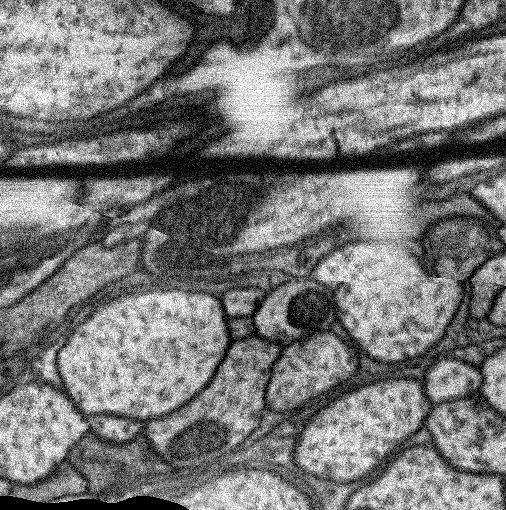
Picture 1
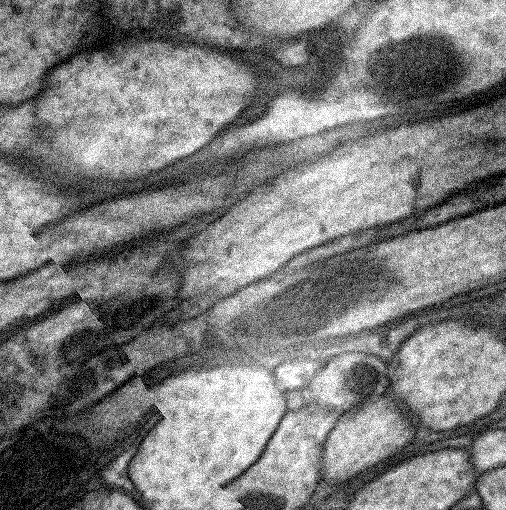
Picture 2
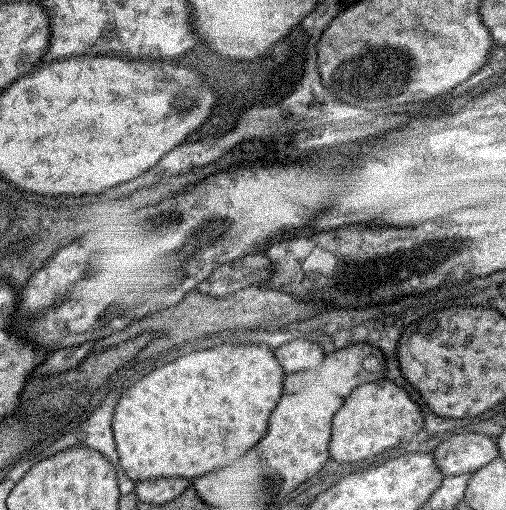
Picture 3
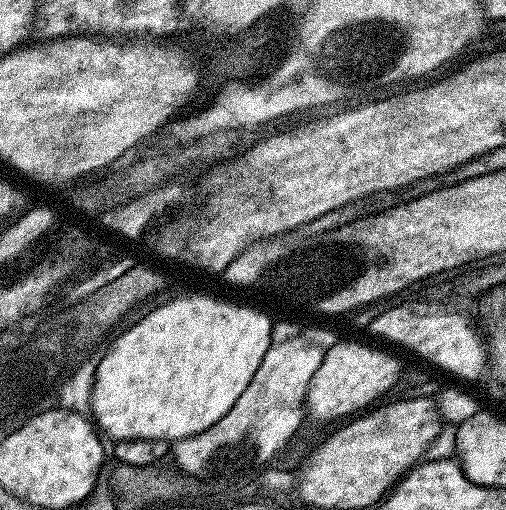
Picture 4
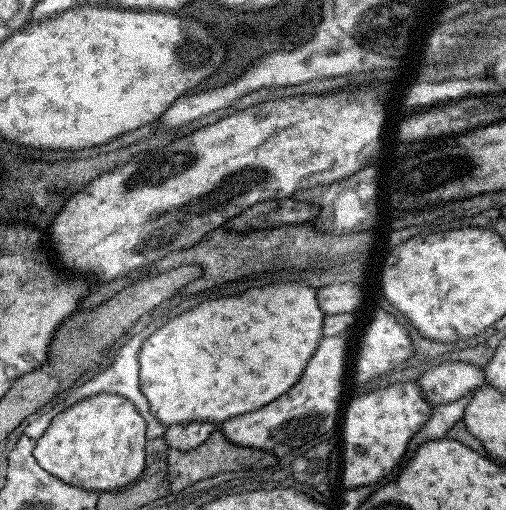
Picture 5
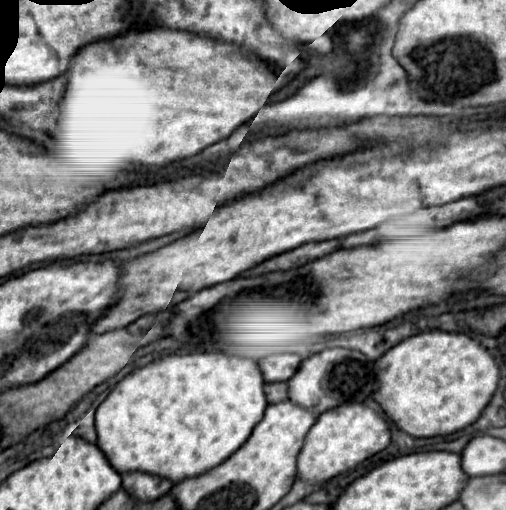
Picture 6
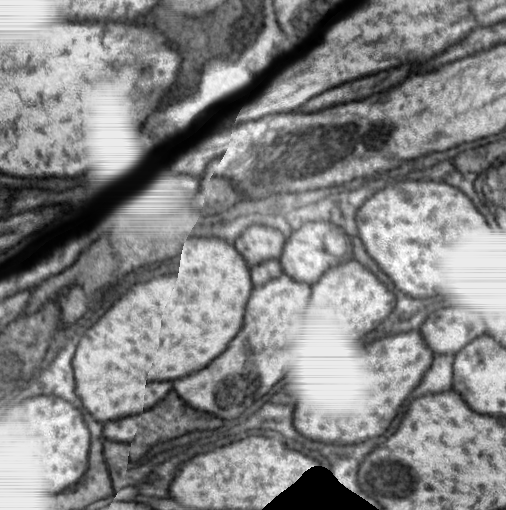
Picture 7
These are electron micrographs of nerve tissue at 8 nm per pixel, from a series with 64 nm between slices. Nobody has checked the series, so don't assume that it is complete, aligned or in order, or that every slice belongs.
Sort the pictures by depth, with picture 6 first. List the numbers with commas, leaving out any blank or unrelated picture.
6, 1, 2, 4, 7, 3, 5

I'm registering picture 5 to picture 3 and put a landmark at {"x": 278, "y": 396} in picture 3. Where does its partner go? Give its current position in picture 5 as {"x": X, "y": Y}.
{"x": 313, "y": 342}

